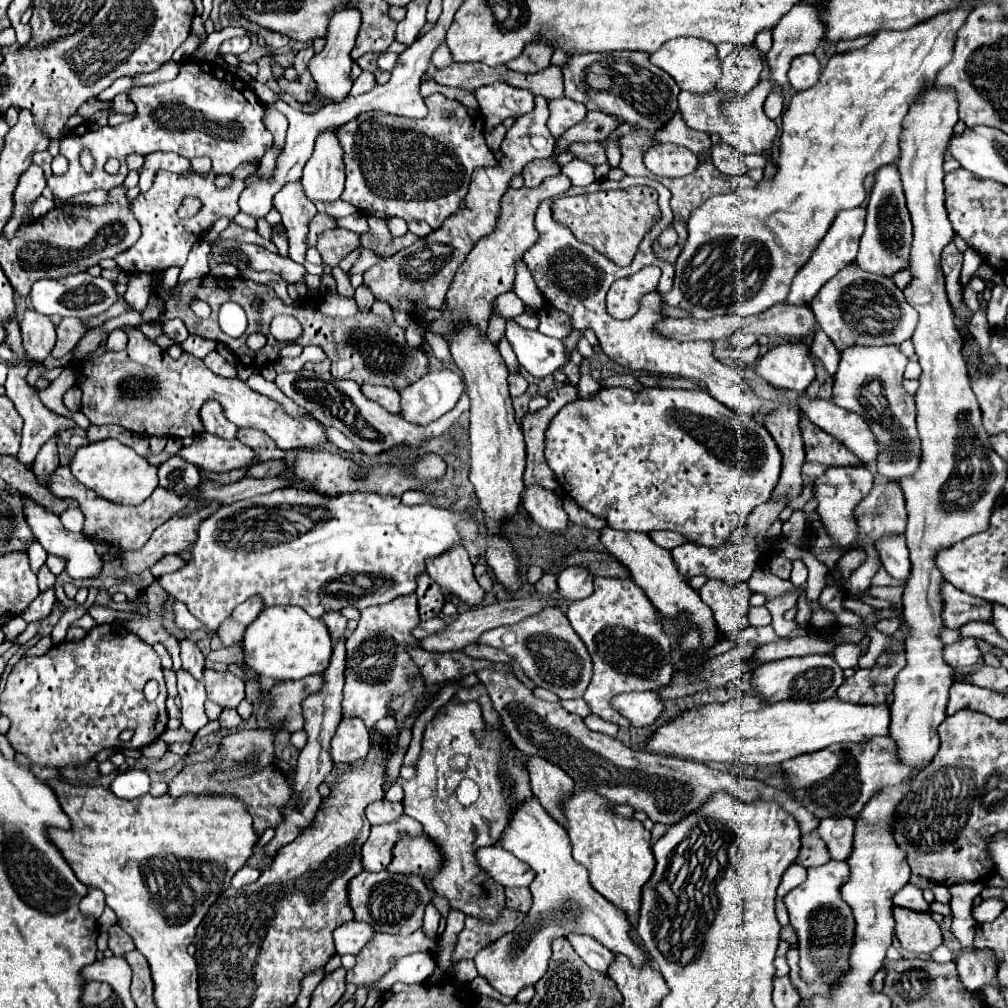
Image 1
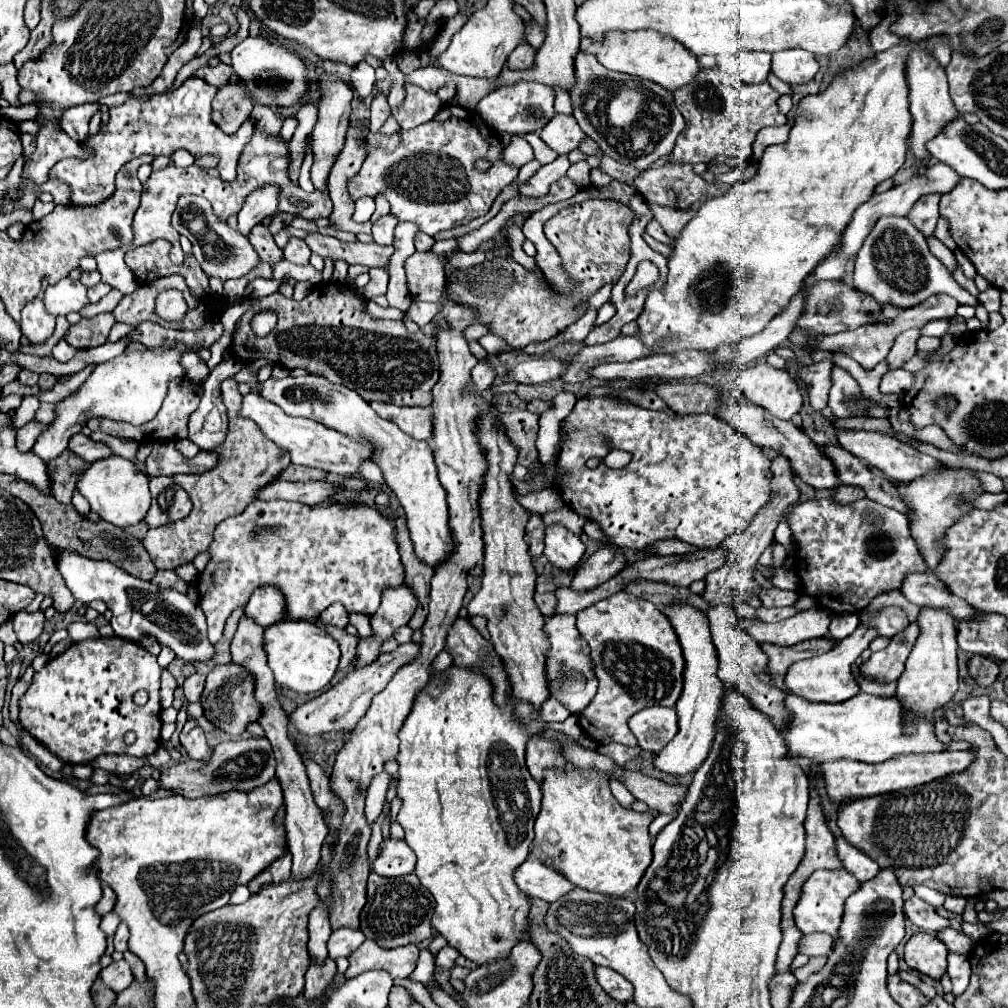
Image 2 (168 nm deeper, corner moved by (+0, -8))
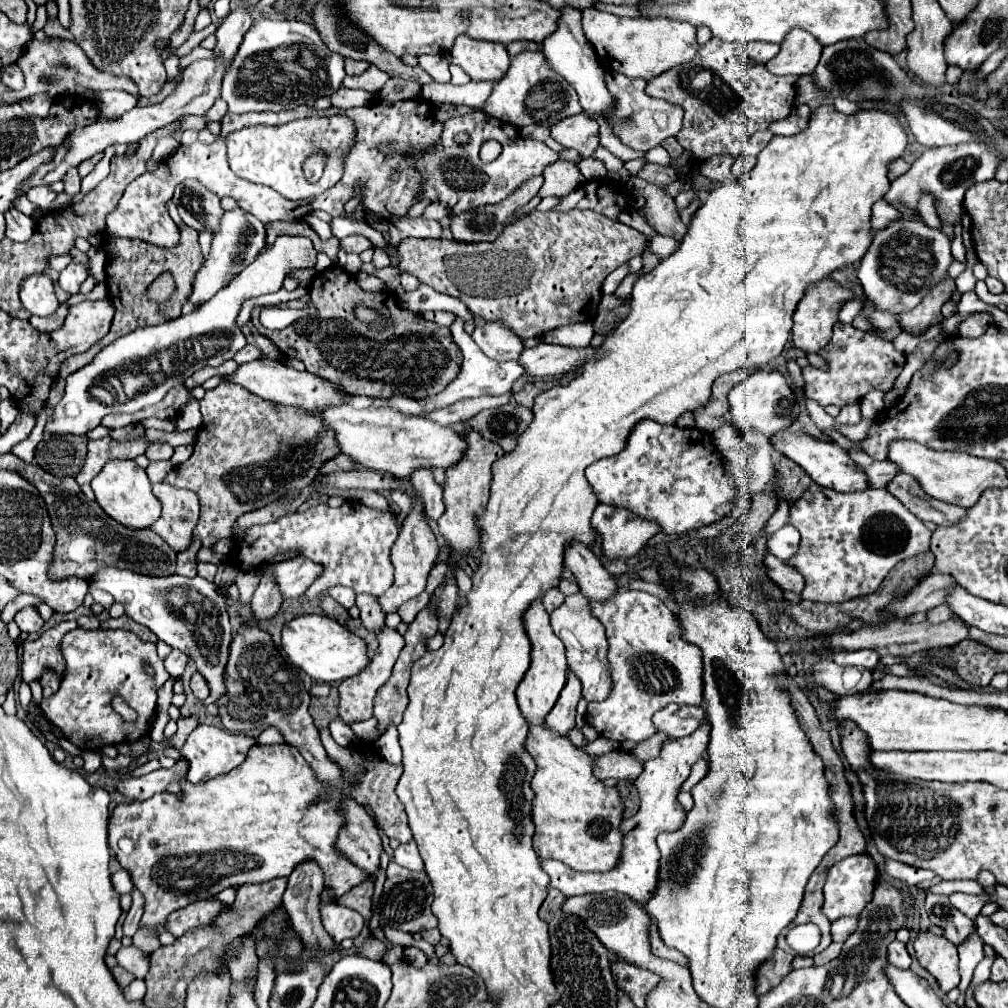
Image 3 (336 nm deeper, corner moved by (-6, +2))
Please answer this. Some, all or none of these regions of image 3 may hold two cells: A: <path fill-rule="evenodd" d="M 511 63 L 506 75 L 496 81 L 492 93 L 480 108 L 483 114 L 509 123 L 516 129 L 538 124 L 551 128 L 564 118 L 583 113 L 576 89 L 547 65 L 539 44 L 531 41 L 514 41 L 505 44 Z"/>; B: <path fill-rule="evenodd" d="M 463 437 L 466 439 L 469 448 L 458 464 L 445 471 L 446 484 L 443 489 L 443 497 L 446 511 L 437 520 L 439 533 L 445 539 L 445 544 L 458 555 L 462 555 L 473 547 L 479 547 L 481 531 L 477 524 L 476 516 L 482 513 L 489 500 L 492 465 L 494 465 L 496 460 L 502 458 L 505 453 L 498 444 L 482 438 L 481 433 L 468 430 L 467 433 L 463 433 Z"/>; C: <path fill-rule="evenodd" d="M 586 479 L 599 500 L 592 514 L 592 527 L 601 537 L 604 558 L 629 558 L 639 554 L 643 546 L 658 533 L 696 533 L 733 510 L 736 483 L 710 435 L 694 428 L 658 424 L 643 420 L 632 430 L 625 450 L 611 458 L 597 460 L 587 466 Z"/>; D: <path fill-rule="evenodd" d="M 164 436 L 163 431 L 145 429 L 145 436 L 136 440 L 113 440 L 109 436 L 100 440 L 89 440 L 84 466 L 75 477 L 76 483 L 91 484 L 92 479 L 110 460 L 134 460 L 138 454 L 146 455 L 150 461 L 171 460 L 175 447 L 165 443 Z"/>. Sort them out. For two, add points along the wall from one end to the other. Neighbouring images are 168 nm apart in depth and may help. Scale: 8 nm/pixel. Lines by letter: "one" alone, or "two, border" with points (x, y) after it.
A: two, border (539, 49), (522, 50), (511, 57)
B: one
C: two, border (599, 503), (610, 503), (618, 507), (626, 507), (638, 516), (652, 519), (662, 531)
D: two, border (163, 442), (149, 442), (144, 448), (143, 453)

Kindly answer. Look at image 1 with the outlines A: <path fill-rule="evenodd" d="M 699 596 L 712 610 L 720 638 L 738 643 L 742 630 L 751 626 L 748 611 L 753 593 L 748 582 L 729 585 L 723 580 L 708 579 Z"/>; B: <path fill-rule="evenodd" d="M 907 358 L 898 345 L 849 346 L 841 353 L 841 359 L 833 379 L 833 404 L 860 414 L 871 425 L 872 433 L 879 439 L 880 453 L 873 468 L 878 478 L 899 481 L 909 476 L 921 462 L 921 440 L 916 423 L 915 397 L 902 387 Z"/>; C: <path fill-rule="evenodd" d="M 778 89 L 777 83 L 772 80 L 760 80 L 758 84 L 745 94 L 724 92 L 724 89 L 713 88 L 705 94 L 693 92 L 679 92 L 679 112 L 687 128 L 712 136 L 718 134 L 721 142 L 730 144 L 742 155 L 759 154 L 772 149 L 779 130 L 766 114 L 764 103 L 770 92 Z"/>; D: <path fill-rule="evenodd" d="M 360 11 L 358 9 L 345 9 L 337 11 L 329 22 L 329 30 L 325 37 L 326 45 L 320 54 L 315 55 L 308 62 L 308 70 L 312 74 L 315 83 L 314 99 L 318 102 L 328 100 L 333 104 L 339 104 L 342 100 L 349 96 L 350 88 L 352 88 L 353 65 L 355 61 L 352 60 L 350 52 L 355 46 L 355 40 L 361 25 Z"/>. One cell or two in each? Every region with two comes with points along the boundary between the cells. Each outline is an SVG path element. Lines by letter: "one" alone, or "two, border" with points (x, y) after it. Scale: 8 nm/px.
A: one
B: one
C: one
D: one

